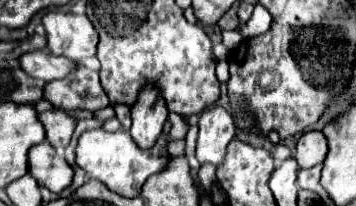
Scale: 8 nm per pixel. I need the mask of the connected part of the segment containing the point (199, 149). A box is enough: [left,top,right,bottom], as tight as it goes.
[196,108,234,168]

